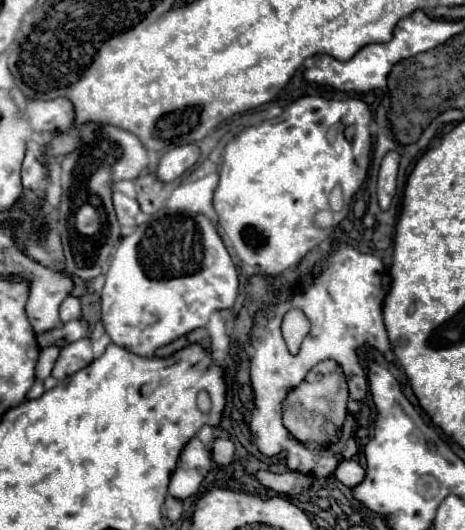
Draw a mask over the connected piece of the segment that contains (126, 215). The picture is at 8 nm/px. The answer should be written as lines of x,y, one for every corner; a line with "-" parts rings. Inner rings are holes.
114,192
114,208
118,214
118,222
122,226
134,226
136,224
136,214
140,212
140,206
136,200
124,196
122,192

